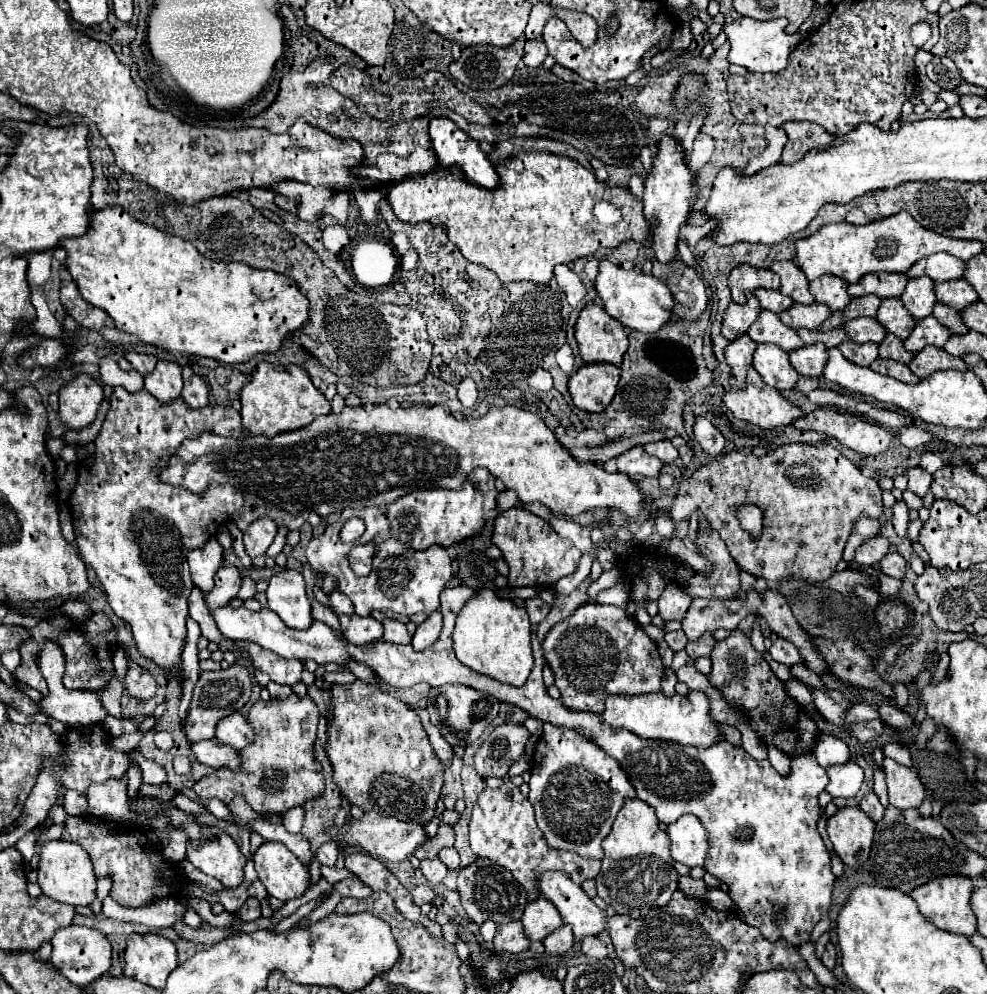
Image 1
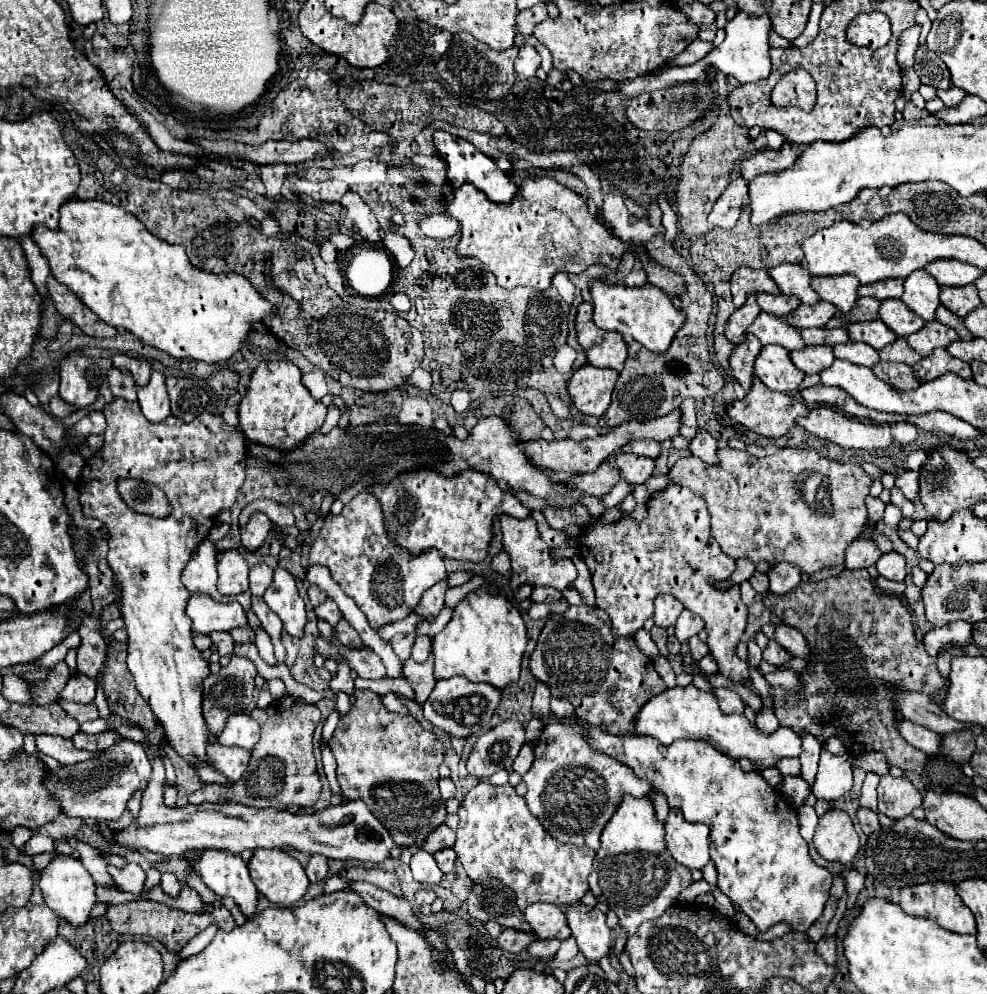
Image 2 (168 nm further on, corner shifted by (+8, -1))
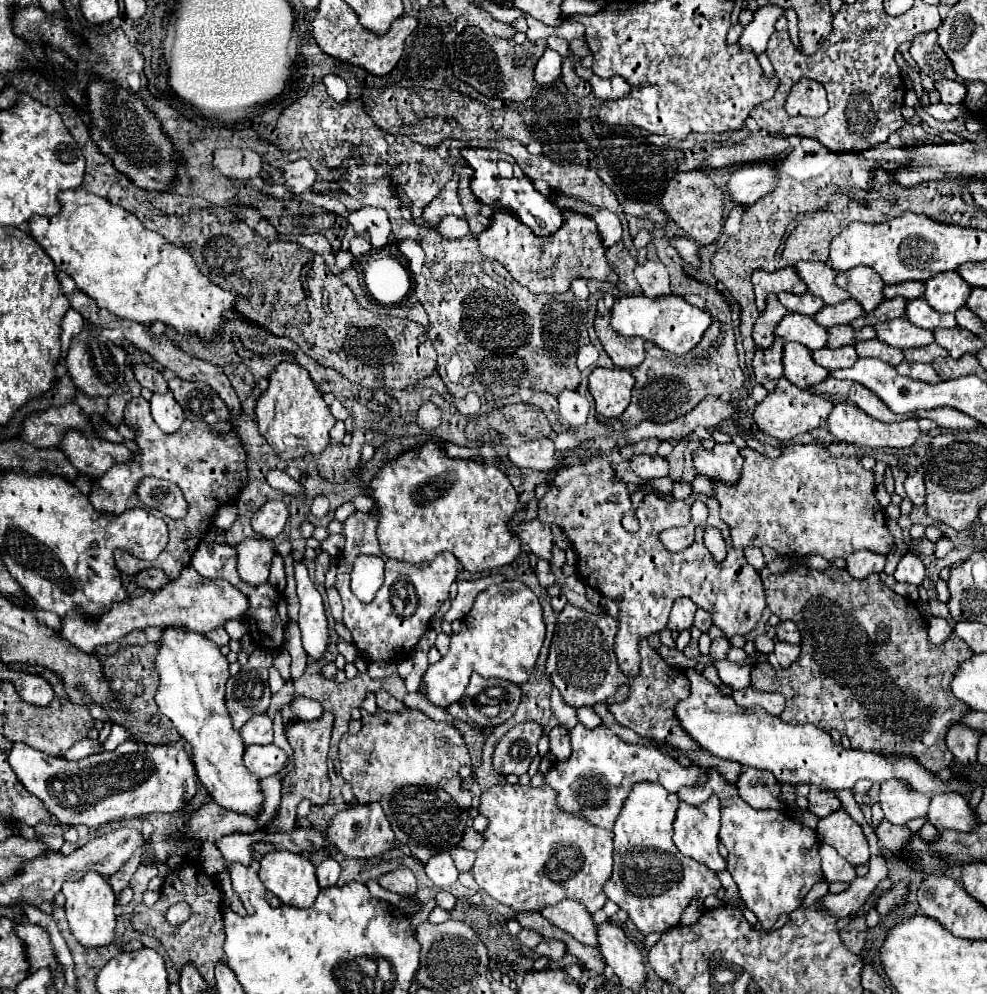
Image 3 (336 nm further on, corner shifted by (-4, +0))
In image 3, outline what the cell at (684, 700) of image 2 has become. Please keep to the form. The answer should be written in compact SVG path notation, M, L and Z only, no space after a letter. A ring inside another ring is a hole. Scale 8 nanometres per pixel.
M688 669L688 677L690 697L676 703L676 719L680 727L692 737L692 741L716 757L738 761L754 769L766 769L774 773L780 783L816 783L824 785L826 789L852 789L858 779L870 779L874 783L882 783L886 779L902 779L926 795L948 791L968 795L970 783L964 779L958 781L952 777L942 781L938 775L926 771L908 757L886 757L854 749L846 751L842 745L834 745L832 737L814 725L788 725L782 719L766 713L762 707L738 707L732 697L724 695L694 669Z

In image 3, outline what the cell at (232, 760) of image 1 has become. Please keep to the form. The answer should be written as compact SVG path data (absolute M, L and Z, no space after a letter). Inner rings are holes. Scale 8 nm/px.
M248 745L244 751L244 765L256 777L270 777L286 763L286 753L276 745Z

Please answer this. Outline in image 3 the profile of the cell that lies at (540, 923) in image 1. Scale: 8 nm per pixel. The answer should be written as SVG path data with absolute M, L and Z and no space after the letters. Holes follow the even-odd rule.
M564 899L564 901L558 901L556 905L544 907L540 913L554 927L570 933L582 945L596 945L596 925L590 913L586 913L586 909L582 907L582 903Z

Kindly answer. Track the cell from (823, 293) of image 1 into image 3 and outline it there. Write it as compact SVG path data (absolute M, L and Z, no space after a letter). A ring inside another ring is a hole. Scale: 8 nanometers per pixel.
M854 267L850 271L838 273L834 283L848 291L852 299L856 299L862 309L866 313L874 311L874 307L878 307L878 303L884 299L882 297L882 279L878 279L878 273L870 267Z

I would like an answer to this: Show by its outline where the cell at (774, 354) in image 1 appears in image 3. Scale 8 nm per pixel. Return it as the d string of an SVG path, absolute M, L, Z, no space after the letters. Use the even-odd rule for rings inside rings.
M784 343L784 377L800 389L808 389L828 377L828 371L812 361L810 351L798 343Z

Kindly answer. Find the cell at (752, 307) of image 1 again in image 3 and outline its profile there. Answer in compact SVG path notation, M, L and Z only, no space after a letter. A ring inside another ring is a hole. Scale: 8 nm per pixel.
M768 295L766 309L760 313L760 317L756 319L754 329L752 329L752 339L758 347L770 347L770 341L774 339L774 327L778 323L778 319L782 319L782 315L786 315L786 313L788 311L780 305L776 295Z

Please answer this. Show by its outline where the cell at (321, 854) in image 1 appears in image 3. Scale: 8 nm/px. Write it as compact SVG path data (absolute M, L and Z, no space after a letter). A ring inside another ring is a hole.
M326 857L318 867L316 867L316 877L322 889L326 887L334 887L338 877L340 877L340 865L338 861L334 861L332 857Z

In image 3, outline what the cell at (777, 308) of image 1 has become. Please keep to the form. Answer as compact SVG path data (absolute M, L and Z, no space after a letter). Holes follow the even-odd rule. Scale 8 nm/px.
M780 293L778 301L792 313L802 313L802 315L814 315L820 307L824 307L822 299L804 293L804 295L794 295L794 293Z

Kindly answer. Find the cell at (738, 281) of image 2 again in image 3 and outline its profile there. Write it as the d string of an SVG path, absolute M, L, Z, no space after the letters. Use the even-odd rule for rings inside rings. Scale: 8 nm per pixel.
M786 267L786 269L778 269L778 271L764 271L764 269L756 269L752 273L752 285L754 285L754 293L756 293L756 307L758 311L764 309L766 297L770 293L780 293L780 291L788 291L788 293L804 293L806 287L802 287L798 275L794 275L794 267Z

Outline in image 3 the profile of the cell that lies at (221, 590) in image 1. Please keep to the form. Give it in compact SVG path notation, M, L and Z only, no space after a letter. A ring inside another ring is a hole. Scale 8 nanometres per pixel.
M244 539L238 547L238 575L244 583L256 587L268 581L270 563L274 557L272 541Z

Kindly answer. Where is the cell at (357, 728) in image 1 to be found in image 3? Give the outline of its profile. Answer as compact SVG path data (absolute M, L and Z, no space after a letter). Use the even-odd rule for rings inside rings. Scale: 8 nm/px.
M378 709L374 715L362 713L362 729L358 733L346 733L340 739L340 773L346 783L352 785L358 803L378 801L386 813L386 819L396 833L396 839L410 847L412 855L422 863L438 851L456 847L462 833L470 821L468 807L472 805L472 795L460 789L458 769L470 765L470 755L458 729L448 723L438 723L426 717L418 709L406 709L402 713L388 713Z

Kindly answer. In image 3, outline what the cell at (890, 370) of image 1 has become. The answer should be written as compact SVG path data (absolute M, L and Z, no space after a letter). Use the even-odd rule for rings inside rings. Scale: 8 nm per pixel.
M902 361L898 367L896 367L898 375L904 375L904 377L910 377L910 379L916 379L916 381L922 381L922 383L928 383L928 385L934 385L938 383L938 373L934 371L932 365L926 365L926 363L910 363L910 361Z

